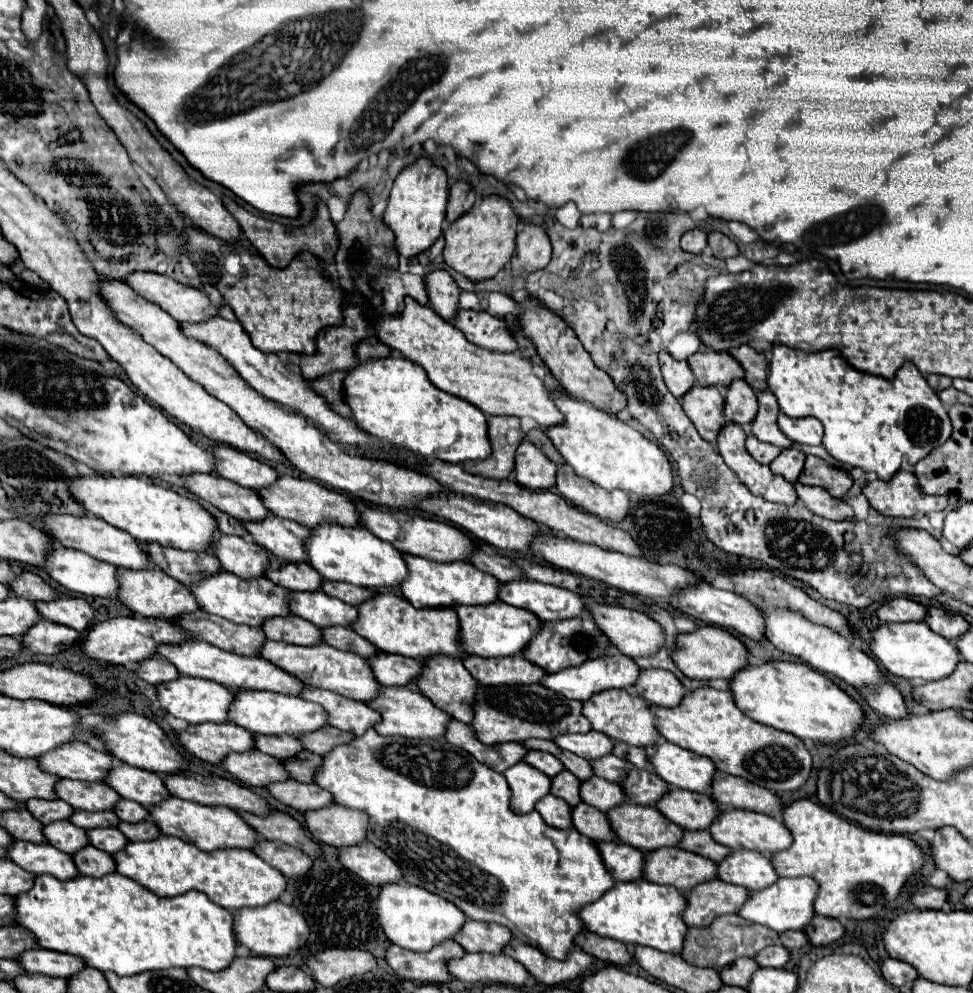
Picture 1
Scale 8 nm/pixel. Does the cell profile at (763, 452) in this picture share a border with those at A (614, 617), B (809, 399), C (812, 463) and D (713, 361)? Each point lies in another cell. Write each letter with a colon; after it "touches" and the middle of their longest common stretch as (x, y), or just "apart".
A: apart
B: apart
C: apart
D: apart

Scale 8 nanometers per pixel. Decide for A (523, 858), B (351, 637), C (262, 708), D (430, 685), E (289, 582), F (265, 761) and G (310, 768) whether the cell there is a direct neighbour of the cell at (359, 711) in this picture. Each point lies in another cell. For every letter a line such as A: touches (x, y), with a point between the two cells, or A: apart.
A: touches (365, 731)
B: apart
C: touches (315, 703)
D: apart
E: apart
F: apart
G: apart

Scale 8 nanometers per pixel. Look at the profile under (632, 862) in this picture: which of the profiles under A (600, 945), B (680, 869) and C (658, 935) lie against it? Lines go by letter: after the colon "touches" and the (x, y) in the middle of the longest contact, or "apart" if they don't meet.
A: apart
B: touches (643, 864)
C: touches (628, 881)

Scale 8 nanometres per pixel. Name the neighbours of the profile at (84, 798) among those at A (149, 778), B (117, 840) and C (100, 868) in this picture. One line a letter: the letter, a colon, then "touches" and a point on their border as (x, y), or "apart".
A: touches (113, 789)
B: apart
C: apart

